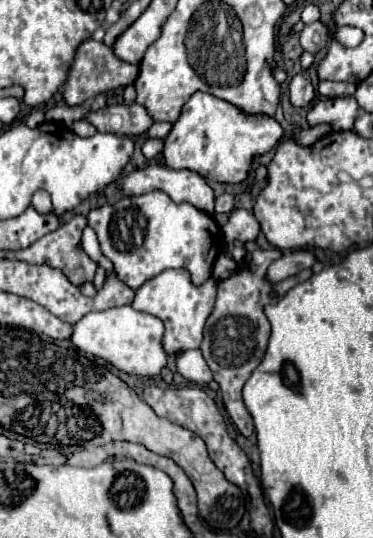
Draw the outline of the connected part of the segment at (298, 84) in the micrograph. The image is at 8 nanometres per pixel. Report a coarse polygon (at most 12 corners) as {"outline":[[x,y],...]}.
{"outline":[[303,74],[293,76],[291,104],[309,106],[315,98],[313,84]]}

